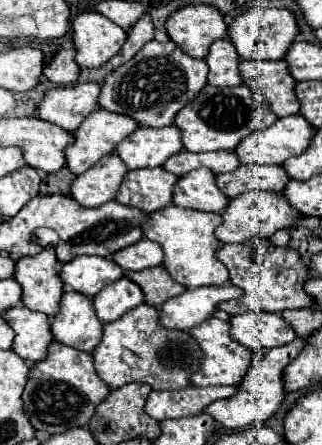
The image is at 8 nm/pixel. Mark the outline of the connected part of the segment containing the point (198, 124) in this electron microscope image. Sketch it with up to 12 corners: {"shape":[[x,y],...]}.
{"shape":[[206,84],[174,124],[188,152],[236,150],[278,120],[246,84]]}

